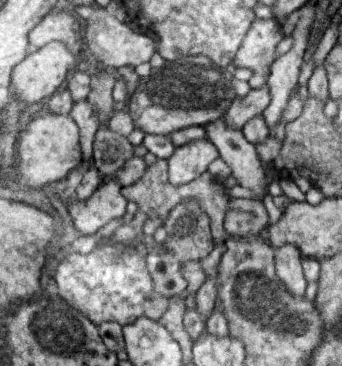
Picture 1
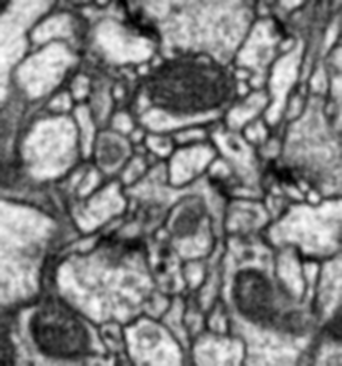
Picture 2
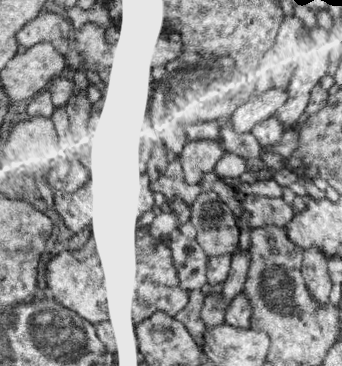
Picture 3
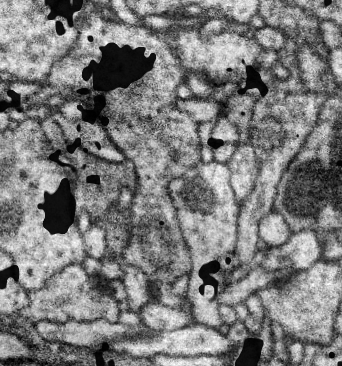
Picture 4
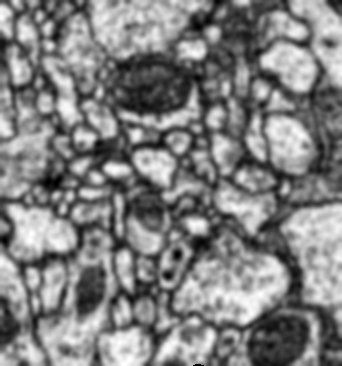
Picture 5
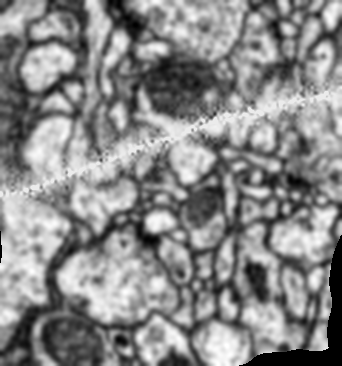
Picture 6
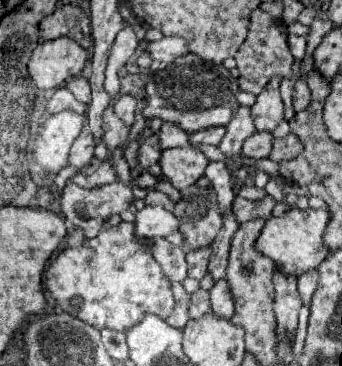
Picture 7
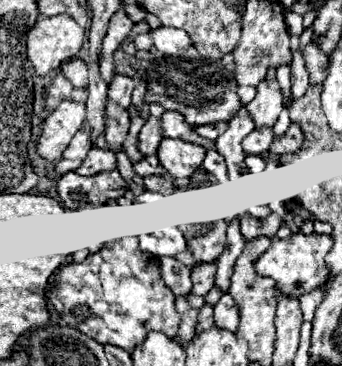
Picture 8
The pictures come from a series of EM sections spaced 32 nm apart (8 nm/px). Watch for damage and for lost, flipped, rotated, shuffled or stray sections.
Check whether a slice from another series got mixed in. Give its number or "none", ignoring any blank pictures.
4

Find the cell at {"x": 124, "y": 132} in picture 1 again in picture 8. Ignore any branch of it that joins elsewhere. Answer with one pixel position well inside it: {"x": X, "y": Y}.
{"x": 121, "y": 88}

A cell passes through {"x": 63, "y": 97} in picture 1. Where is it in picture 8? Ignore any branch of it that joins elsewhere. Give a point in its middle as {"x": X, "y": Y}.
{"x": 60, "y": 89}

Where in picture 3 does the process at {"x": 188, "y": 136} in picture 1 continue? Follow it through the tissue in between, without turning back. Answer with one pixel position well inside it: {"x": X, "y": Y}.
{"x": 202, "y": 131}

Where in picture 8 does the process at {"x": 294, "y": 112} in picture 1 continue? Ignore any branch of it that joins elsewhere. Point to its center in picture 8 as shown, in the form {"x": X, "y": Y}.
{"x": 299, "y": 82}

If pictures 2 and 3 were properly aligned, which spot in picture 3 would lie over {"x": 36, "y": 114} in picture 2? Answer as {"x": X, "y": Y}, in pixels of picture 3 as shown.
{"x": 15, "y": 118}

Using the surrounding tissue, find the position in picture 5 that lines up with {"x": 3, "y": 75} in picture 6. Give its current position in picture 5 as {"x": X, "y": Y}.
{"x": 331, "y": 74}

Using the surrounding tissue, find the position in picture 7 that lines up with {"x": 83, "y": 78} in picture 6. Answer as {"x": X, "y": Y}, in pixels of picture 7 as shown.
{"x": 90, "y": 77}

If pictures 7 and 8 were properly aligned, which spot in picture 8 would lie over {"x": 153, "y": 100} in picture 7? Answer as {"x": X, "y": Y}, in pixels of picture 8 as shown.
{"x": 151, "y": 88}

